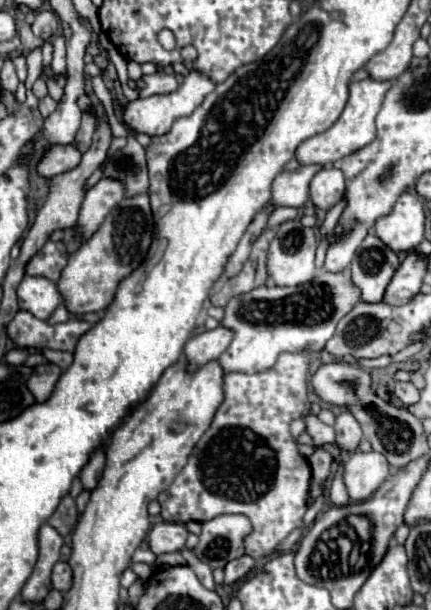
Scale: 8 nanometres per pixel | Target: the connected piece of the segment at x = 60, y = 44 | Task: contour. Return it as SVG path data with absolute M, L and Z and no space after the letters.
M60 34L54 38L54 58L52 58L54 74L66 76L66 38Z

